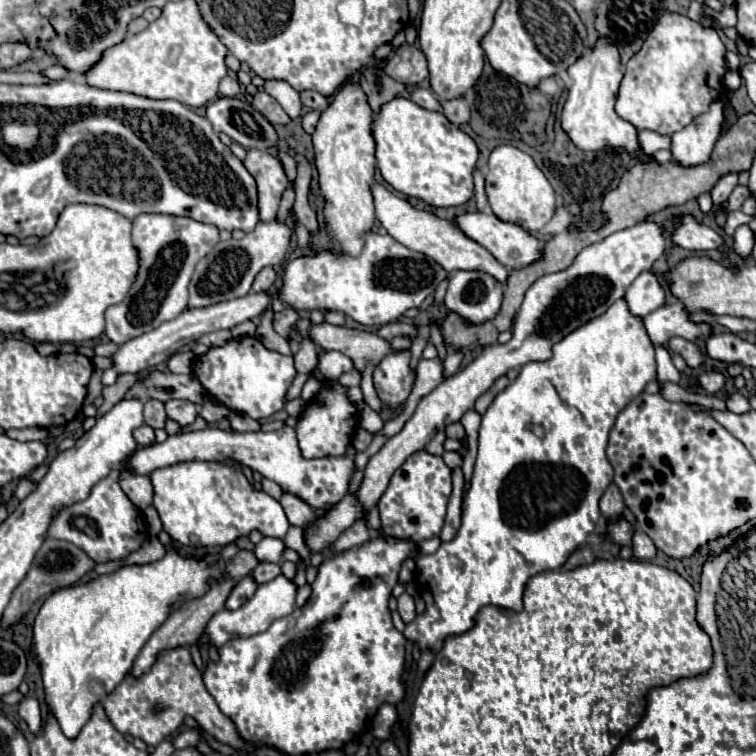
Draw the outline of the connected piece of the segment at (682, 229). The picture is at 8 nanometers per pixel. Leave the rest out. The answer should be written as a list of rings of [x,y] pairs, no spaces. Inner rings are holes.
[[[684,216],[674,222],[676,230],[672,234],[674,242],[686,250],[716,250],[724,244],[724,238],[712,228],[698,224],[692,216]]]

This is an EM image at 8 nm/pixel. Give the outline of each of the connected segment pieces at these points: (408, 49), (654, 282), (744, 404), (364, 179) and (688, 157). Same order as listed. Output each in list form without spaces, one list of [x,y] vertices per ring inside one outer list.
[[[402,44],[388,60],[386,70],[392,78],[406,86],[418,86],[428,78],[428,64],[416,44]]]
[[[644,270],[636,282],[630,284],[626,290],[626,302],[630,304],[664,304],[666,302],[666,290],[658,274],[652,270]]]
[[[732,392],[726,396],[726,408],[730,412],[736,412],[736,414],[742,414],[742,412],[748,412],[750,410],[750,404],[746,400],[746,396],[742,396],[740,392]]]
[[[346,82],[332,96],[328,108],[320,114],[316,130],[312,134],[320,194],[324,198],[324,216],[326,228],[332,234],[334,242],[342,246],[344,252],[360,254],[364,240],[362,236],[370,232],[374,224],[374,204],[370,186],[374,182],[376,158],[372,142],[372,118],[374,112],[362,92],[360,84]]]
[[[716,100],[706,114],[672,134],[672,160],[680,166],[700,166],[708,162],[712,146],[720,136],[722,120],[722,104]]]

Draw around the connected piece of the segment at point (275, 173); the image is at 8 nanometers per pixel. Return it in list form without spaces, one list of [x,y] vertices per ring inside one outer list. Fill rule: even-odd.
[[[248,150],[244,160],[246,170],[252,174],[258,186],[258,214],[260,222],[272,222],[282,198],[282,192],[288,186],[282,164],[276,156],[264,150]]]

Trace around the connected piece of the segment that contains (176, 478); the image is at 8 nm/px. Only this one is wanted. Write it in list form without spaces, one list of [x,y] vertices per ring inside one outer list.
[[[180,462],[154,470],[150,480],[154,486],[154,508],[162,518],[164,530],[186,548],[224,546],[252,530],[284,538],[290,526],[280,502],[262,490],[254,490],[246,476],[228,464]]]

